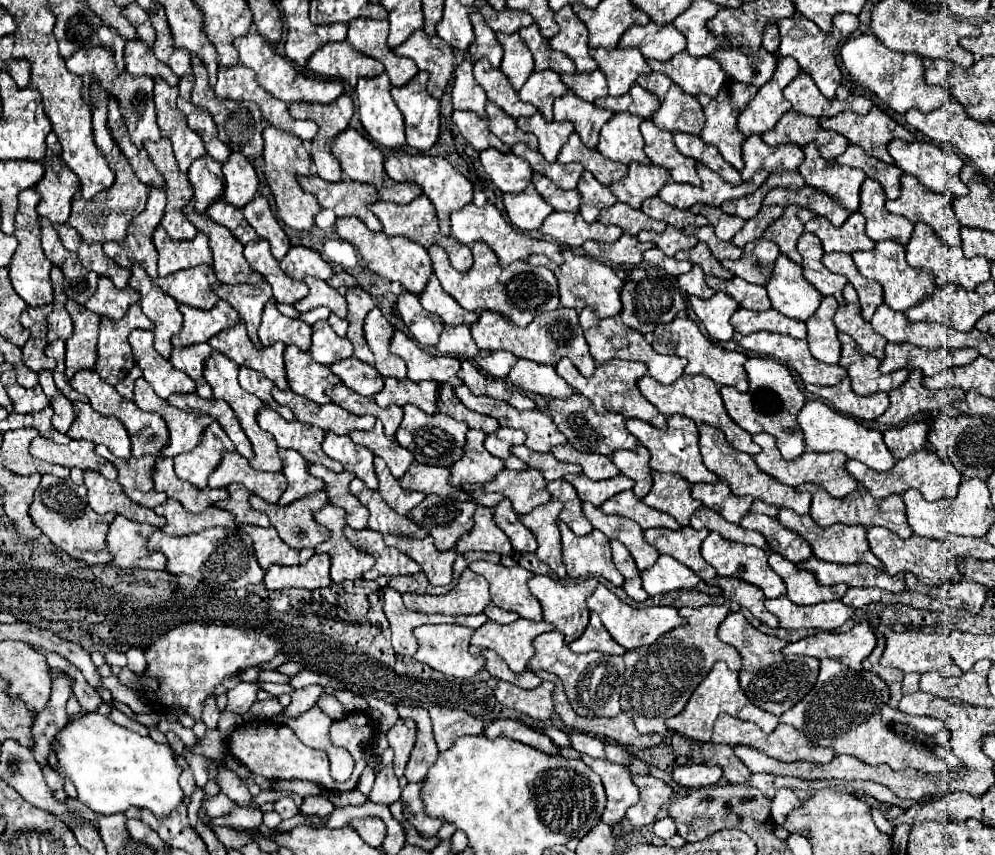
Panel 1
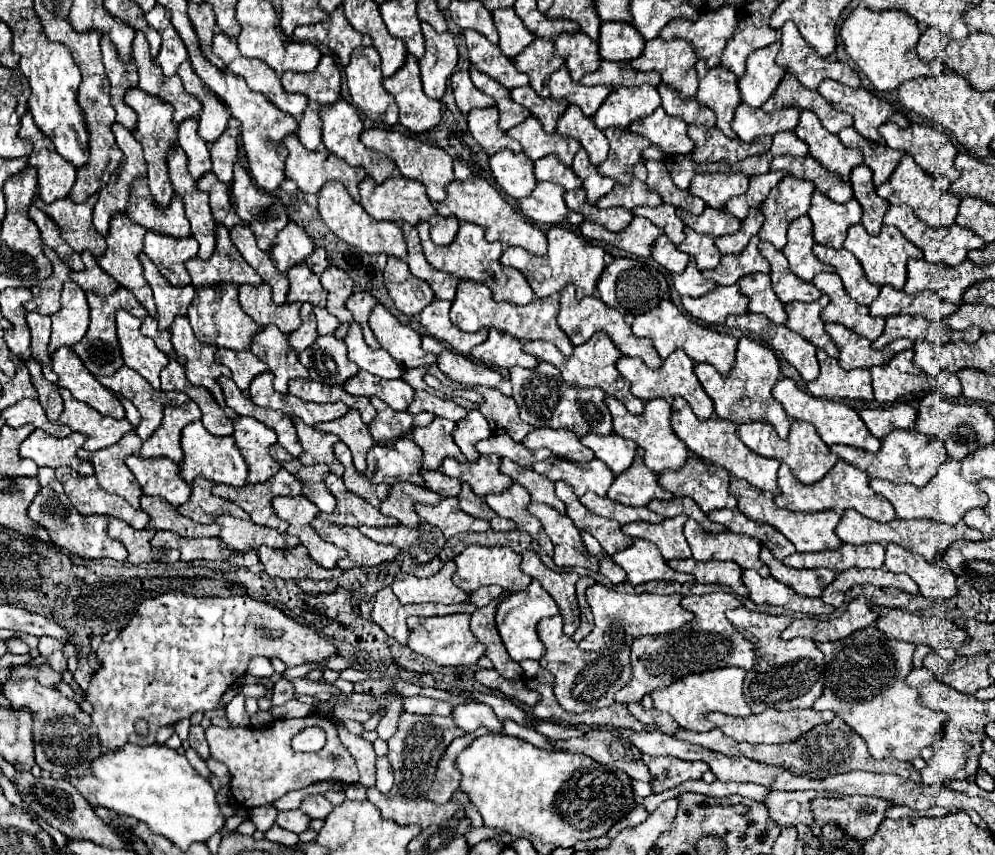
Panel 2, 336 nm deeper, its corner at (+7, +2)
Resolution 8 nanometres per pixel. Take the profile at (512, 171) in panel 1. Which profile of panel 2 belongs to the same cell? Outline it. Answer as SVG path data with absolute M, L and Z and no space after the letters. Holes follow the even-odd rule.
M500 150L490 158L490 168L500 188L516 200L530 196L538 184L534 178L534 162L522 152L514 154L510 150Z

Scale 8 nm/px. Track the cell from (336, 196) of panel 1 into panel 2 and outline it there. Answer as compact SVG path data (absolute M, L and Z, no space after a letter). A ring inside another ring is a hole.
M294 132L294 134L288 134L288 136L284 138L284 144L286 144L286 148L288 148L288 158L286 158L286 168L284 168L286 178L292 178L302 192L318 194L320 188L322 188L326 182L338 180L338 182L342 182L342 184L348 188L350 196L358 202L358 184L366 178L366 170L364 170L362 166L350 166L350 164L346 164L344 160L340 160L338 156L334 156L334 154L328 152L328 150L316 150L316 152L306 150L306 148L302 146L302 142L298 140L298 134L296 134L296 132Z

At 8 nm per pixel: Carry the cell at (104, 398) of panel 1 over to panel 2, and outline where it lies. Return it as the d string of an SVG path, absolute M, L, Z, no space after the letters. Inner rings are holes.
M62 346L52 354L52 370L58 374L56 384L60 388L68 388L72 396L76 396L76 400L92 406L104 416L126 416L122 402L116 398L116 394L96 382L96 378L88 372L88 368L70 346Z

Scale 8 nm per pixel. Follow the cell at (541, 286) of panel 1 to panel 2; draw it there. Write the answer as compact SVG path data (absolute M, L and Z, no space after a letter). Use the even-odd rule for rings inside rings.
M420 222L416 228L418 228L420 240L422 240L424 256L434 268L450 272L460 280L476 280L476 282L486 284L492 290L494 300L498 300L498 302L512 302L512 304L528 304L528 302L532 302L534 292L528 286L526 278L522 276L522 272L518 272L514 268L502 268L502 264L498 262L500 260L500 242L488 242L486 236L484 236L484 228L482 226L470 224L470 222L460 222L456 238L448 246L436 246L432 242L430 224Z

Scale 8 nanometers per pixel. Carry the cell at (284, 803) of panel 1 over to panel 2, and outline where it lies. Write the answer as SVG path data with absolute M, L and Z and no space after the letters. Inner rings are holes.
M302 810L278 812L278 820L276 820L278 826L282 826L284 830L290 830L290 832L296 832L296 834L306 832L310 828L310 822L312 822L312 818L306 816Z

